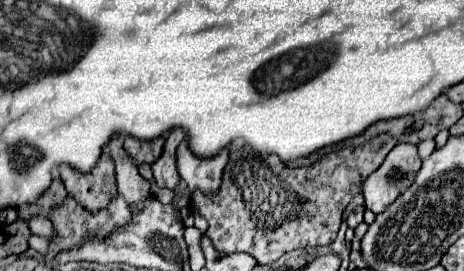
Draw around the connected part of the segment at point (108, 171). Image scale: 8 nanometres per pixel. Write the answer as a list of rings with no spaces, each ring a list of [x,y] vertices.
[[[104,147],[100,163],[88,175],[76,175],[76,171],[72,171],[70,167],[60,167],[60,177],[68,195],[72,195],[90,213],[106,209],[108,203],[118,193],[114,177],[114,161],[110,157],[108,147]]]

